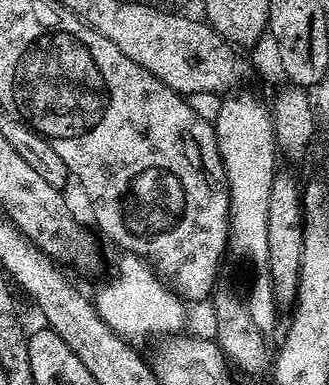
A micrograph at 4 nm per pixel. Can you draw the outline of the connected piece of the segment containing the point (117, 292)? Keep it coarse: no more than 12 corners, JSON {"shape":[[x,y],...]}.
{"shape":[[122,255],[96,296],[123,339],[177,334],[183,298],[143,258]]}

